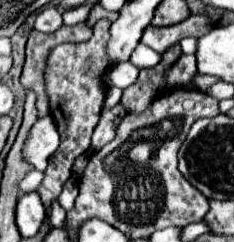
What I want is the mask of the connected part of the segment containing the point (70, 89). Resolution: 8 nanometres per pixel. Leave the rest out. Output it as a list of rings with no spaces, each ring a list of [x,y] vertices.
[[[100,20],[94,24],[94,34],[90,40],[80,44],[60,44],[52,50],[46,66],[46,92],[50,98],[50,110],[58,124],[60,132],[60,146],[50,156],[48,168],[44,170],[44,180],[38,188],[38,194],[42,196],[42,202],[46,210],[50,210],[52,200],[56,200],[62,192],[64,182],[70,178],[70,170],[74,160],[84,154],[90,148],[90,136],[100,120],[100,110],[104,104],[104,72],[108,68],[106,62],[106,42],[110,38],[108,34],[110,22]]]

